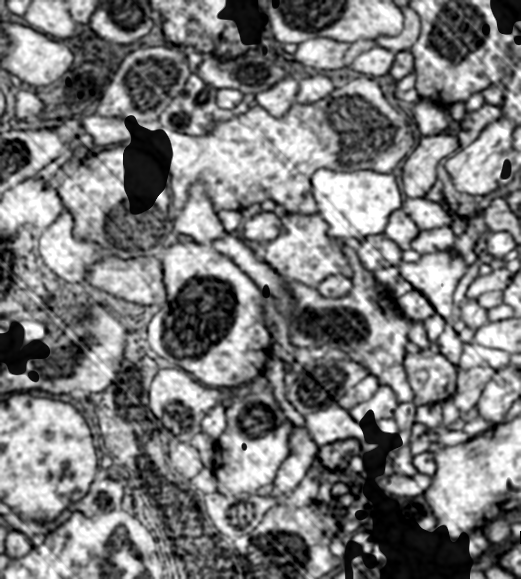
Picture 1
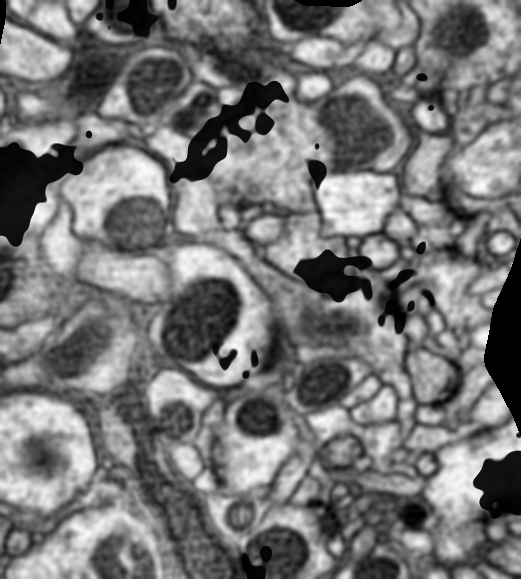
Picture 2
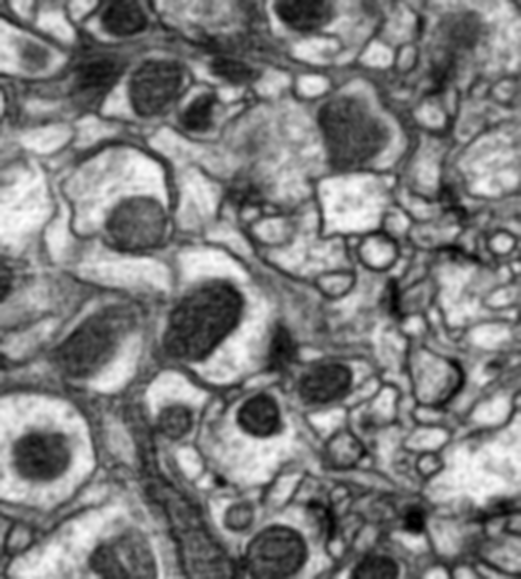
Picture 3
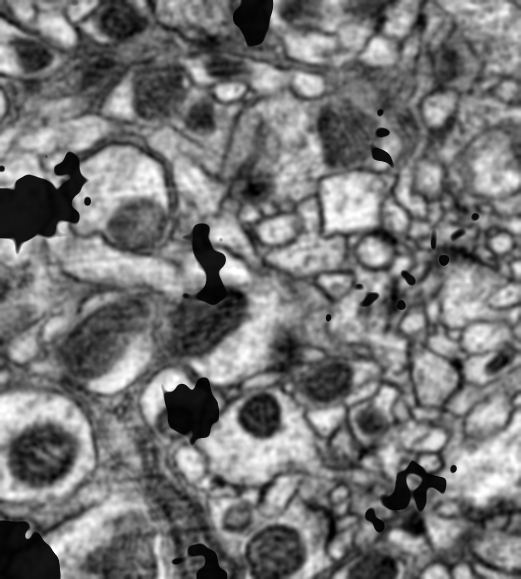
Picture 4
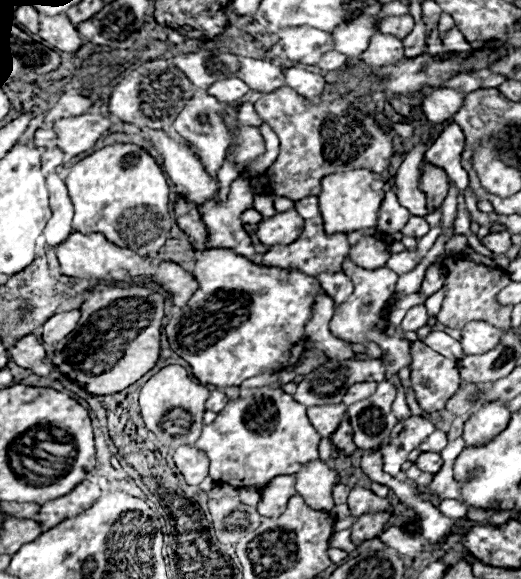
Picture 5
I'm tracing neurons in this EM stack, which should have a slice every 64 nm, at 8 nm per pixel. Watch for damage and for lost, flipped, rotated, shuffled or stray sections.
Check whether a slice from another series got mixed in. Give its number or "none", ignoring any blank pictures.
none

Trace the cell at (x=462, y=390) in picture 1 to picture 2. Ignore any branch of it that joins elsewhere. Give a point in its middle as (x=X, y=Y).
(x=476, y=383)

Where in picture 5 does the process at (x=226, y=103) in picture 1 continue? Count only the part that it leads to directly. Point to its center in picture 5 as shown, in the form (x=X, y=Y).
(x=231, y=90)

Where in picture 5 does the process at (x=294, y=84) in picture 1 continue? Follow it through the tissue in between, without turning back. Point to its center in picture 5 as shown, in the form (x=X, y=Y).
(x=258, y=74)

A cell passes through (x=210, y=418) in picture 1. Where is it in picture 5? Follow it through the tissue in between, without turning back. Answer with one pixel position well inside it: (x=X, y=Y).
(x=217, y=401)

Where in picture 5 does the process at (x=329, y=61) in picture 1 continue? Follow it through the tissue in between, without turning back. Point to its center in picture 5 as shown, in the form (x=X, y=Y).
(x=305, y=45)

